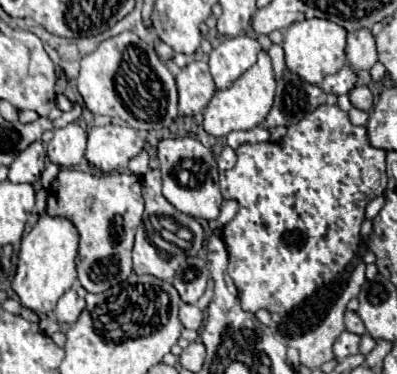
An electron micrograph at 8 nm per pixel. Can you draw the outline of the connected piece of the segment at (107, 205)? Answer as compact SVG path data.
M127 172L100 177L65 174L51 182L51 194L47 198L47 214L69 218L79 232L77 276L87 292L105 292L131 276L133 236L143 213L141 182L135 174Z

